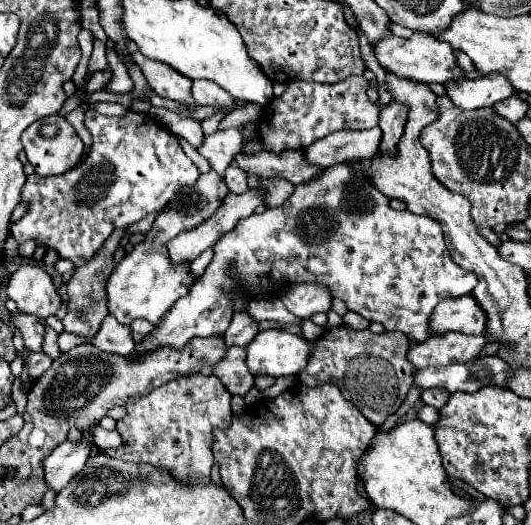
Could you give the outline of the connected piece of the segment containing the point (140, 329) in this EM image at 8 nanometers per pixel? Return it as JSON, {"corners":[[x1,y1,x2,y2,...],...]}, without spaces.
{"corners":[[135,319,135,321,131,323,133,341,135,341,135,343,143,341,143,337,147,337,149,333,153,333,153,329,155,329,155,325,151,325,149,321,145,321,145,319]]}

